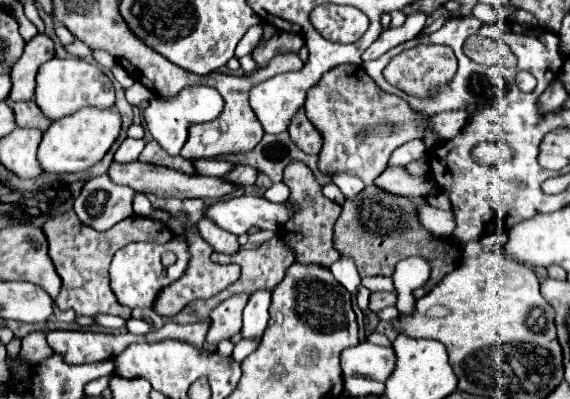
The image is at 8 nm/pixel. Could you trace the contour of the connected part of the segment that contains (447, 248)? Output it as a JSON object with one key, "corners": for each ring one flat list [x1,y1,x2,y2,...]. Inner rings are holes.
{"corners":[[374,184,366,186,354,200,346,200,342,204,342,214,340,214,338,222,334,224,334,248,340,254,350,256,356,262,358,274,362,278,392,276,394,264,398,260,404,260,410,256,426,258,430,264,430,280,426,282,426,286,414,290,414,298,418,300,418,298,426,296,448,272,458,268,458,264,462,262,462,250,454,238,434,236,432,232,428,232,422,226,418,210,424,204,428,204,428,202,422,196,406,198,406,196,382,192,382,188,378,188],[360,206,368,206,368,216,360,216],[362,222,368,222,368,224,362,224]]}

